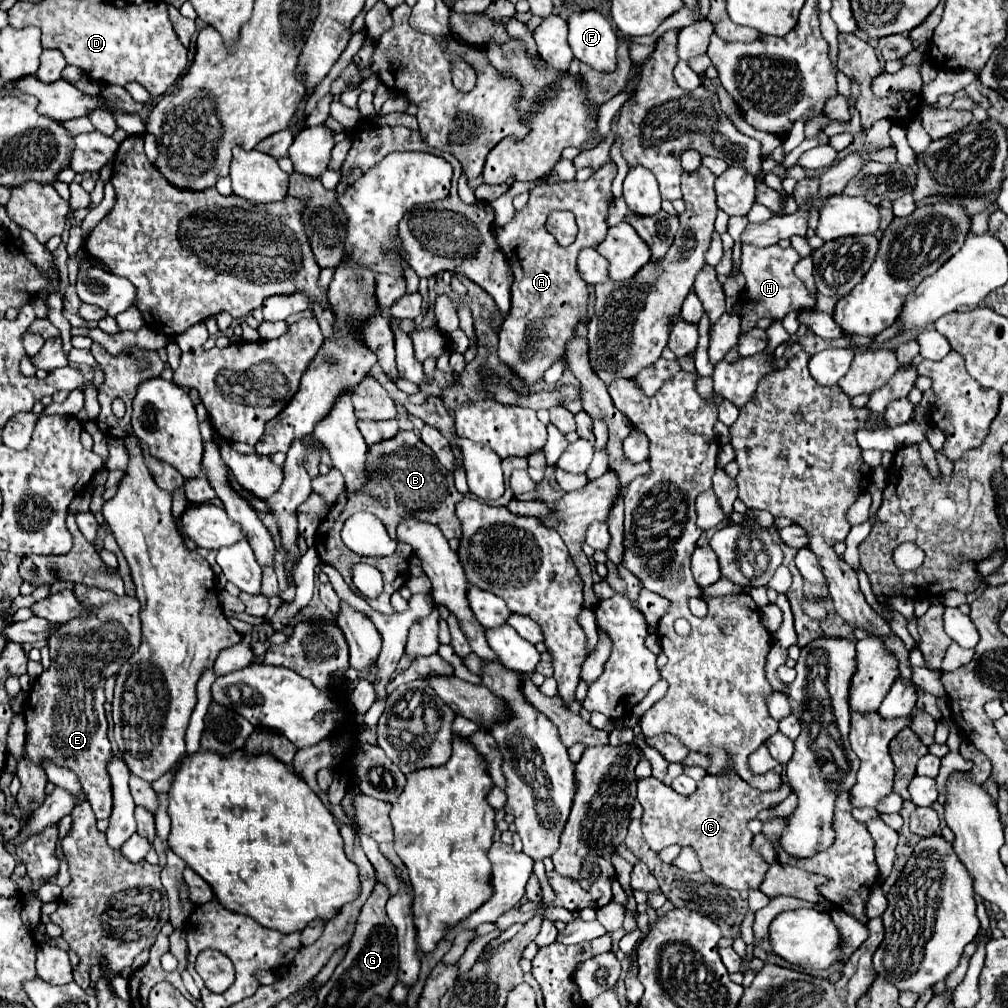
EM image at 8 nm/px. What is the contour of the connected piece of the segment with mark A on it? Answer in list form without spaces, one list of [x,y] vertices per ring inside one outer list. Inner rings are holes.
[[[606,162],[586,182],[572,180],[534,188],[528,204],[514,214],[512,222],[502,226],[496,238],[514,274],[510,312],[500,326],[498,358],[526,384],[526,388],[534,386],[552,364],[566,360],[566,344],[574,338],[578,324],[588,312],[588,284],[578,274],[576,260],[580,250],[594,248],[606,238],[610,228],[608,208],[614,200],[614,176],[616,164]],[[552,210],[570,210],[576,216],[578,236],[566,248],[544,228]]]

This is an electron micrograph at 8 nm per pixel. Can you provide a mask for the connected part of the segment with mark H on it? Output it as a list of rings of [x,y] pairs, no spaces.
[[[752,244],[742,246],[740,270],[746,278],[746,290],[742,292],[742,332],[750,330],[758,318],[784,318],[788,312],[800,310],[802,306],[816,306],[816,294],[794,274],[794,264],[800,254],[794,248],[782,250],[778,244],[758,248]]]

